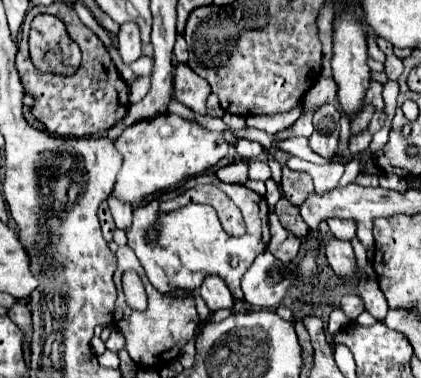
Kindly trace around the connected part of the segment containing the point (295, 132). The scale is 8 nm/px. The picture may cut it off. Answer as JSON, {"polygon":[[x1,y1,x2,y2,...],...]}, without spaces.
{"polygon":[[304,114,304,116,298,118,298,122,296,122,292,128,278,132,274,138,276,138,276,142,282,142,282,140,294,138,294,136,304,136,304,138,308,138,310,134,312,134,312,114]]}

